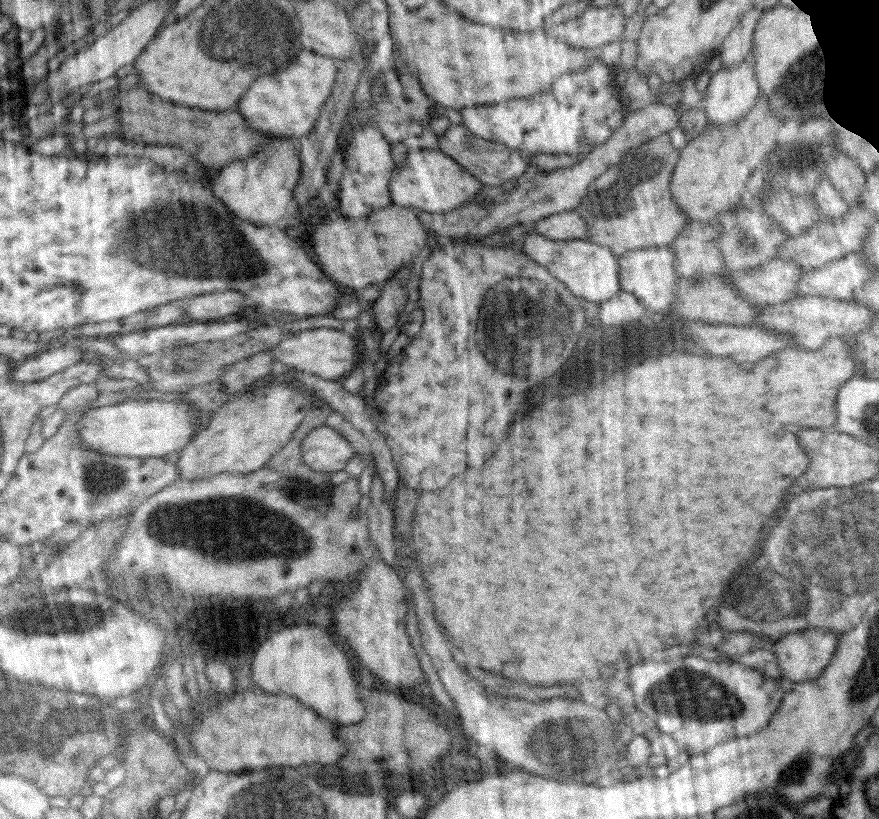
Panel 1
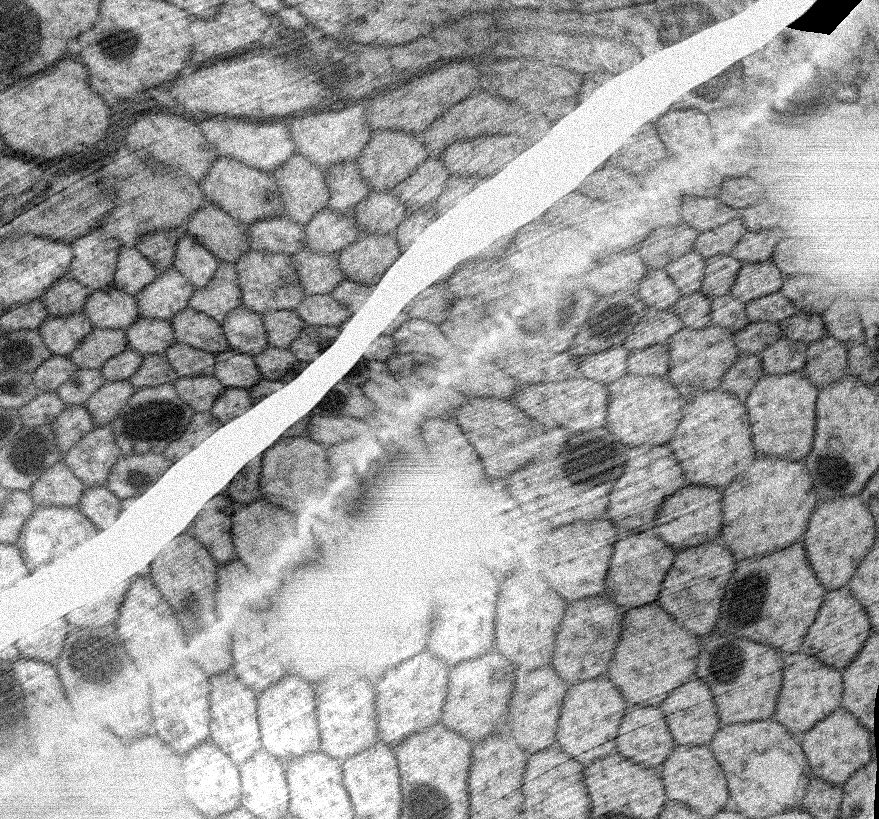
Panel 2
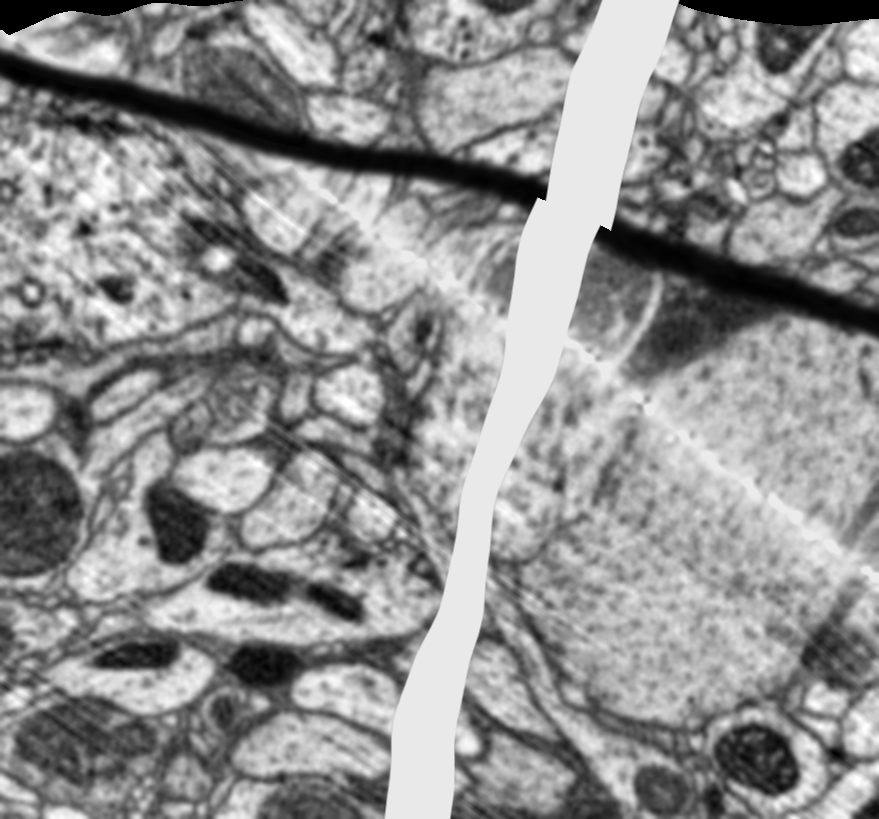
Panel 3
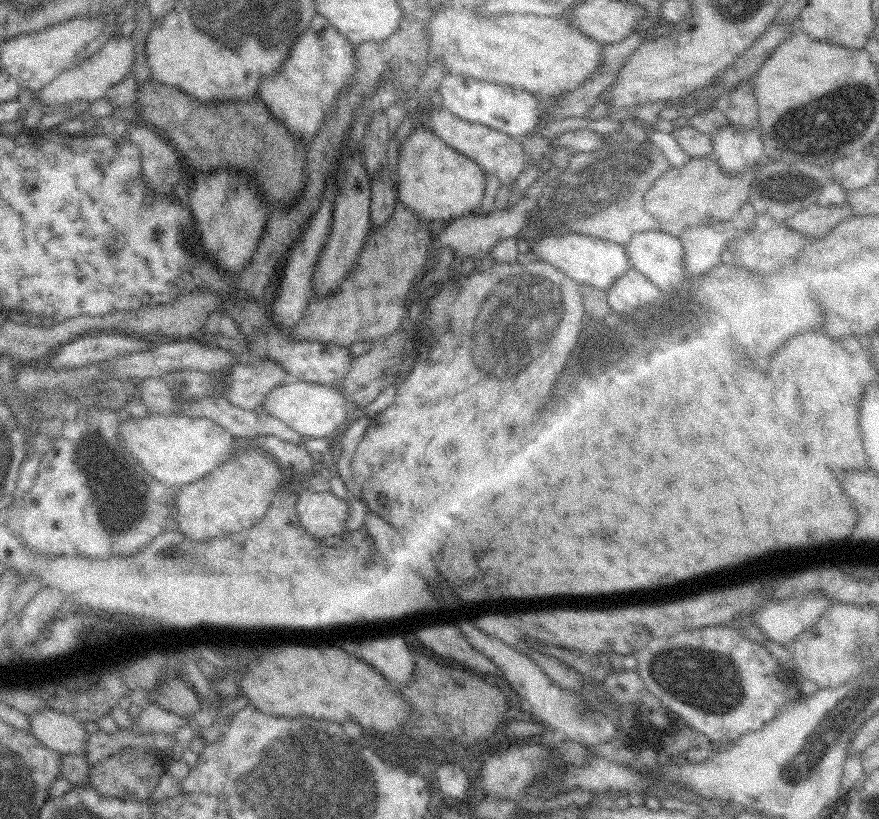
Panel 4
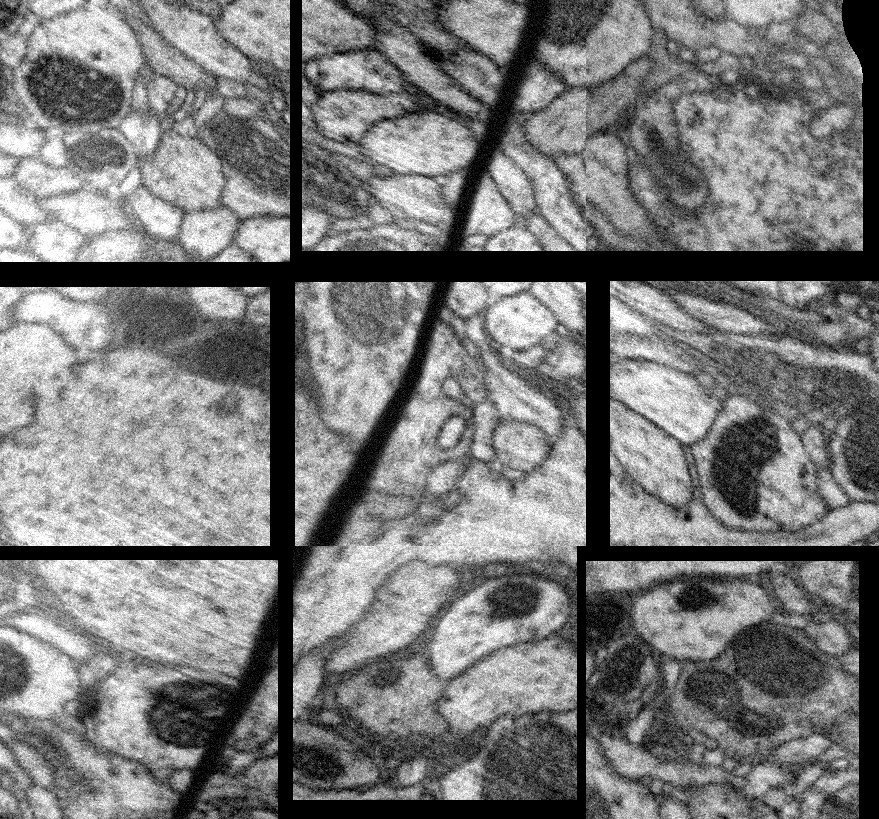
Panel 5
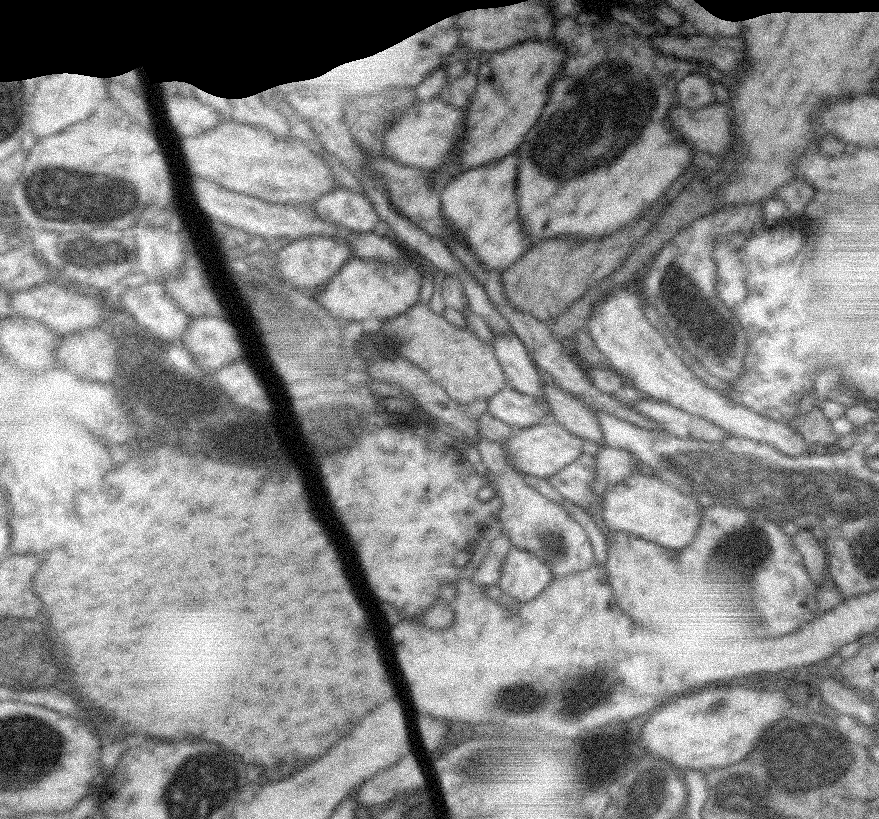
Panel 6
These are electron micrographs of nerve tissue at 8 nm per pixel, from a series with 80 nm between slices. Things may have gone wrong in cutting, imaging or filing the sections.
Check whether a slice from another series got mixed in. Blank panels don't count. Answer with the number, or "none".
2

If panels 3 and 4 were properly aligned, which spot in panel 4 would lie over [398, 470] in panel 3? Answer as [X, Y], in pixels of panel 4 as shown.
[345, 473]

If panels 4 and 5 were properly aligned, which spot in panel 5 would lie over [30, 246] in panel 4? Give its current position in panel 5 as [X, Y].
[769, 199]

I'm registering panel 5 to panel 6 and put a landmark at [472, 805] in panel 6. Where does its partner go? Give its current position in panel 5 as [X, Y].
[476, 647]

